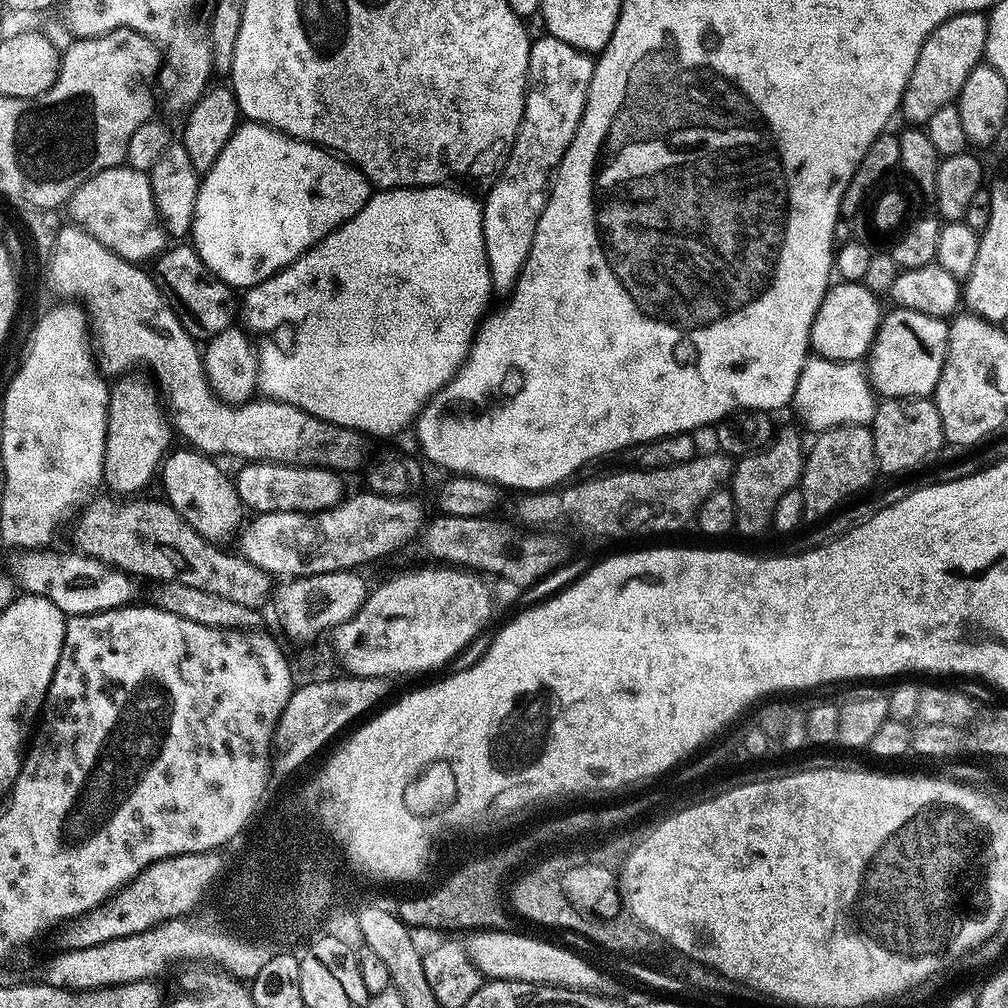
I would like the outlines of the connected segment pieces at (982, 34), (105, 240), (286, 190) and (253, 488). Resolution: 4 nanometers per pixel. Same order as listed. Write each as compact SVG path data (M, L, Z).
M963 12L951 16L928 35L922 50L918 50L918 62L914 62L914 70L910 70L906 90L900 99L899 115L904 115L909 125L927 125L936 111L959 97L962 86L966 86L966 78L970 78L984 56L987 29L988 21L981 13Z
M117 166L102 170L91 176L70 197L66 211L72 215L71 223L77 228L85 228L102 246L106 246L123 260L140 262L143 256L155 257L161 251L162 244L156 240L144 240L152 223L157 223L156 207L152 197L152 187L148 181L148 172L137 172L127 166Z
M244 123L228 139L211 170L203 173L190 233L191 243L204 265L233 290L253 288L287 268L335 228L354 218L374 191L355 164L329 149L296 140L266 124Z
M252 462L244 468L242 476L246 480L238 480L236 484L240 500L247 509L258 514L272 511L321 512L333 509L345 495L343 477L328 468L301 468L266 462Z

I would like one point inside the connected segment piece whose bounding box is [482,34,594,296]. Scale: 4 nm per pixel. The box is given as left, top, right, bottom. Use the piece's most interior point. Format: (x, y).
(559, 75)

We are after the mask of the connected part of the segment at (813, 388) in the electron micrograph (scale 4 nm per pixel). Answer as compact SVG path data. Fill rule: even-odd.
M810 358L805 361L804 371L796 383L791 407L804 412L800 416L801 422L813 428L813 433L819 434L843 424L871 425L872 419L876 417L877 403L877 393L868 383L865 369L859 363Z

